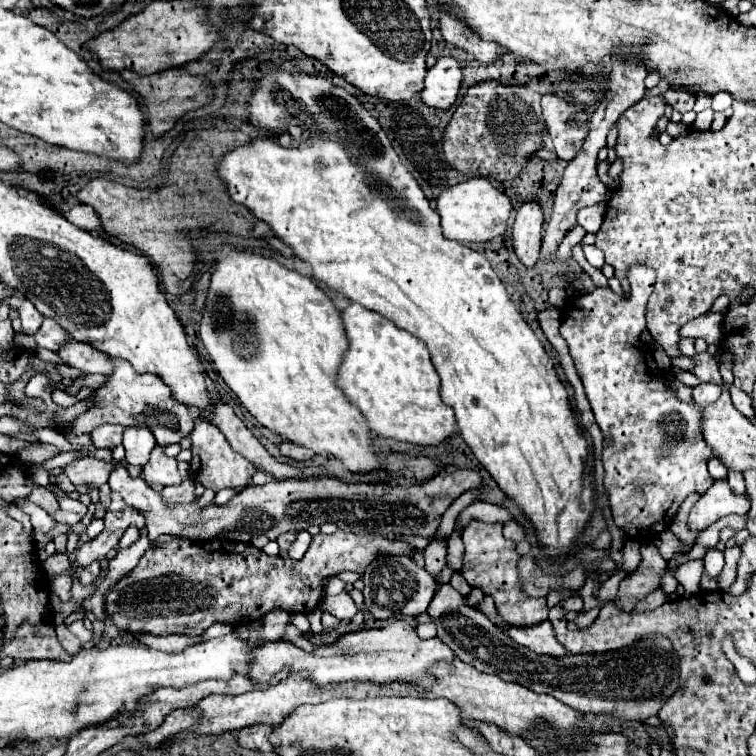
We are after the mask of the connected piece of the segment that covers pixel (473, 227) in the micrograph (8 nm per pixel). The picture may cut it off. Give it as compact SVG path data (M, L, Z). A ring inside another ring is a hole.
M485 177L469 179L455 187L447 187L437 199L437 211L441 215L443 237L461 241L461 243L471 243L471 241L485 243L497 235L505 235L511 207L513 207L511 199Z

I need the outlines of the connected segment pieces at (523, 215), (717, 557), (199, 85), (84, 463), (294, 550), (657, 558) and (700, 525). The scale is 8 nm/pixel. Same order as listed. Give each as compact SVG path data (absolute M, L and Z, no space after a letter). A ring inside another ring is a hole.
M535 201L523 203L521 209L517 211L513 223L513 243L517 257L525 267L533 267L539 259L543 221L545 221L543 211Z
M711 549L707 555L705 555L705 573L711 577L711 579L715 579L719 573L721 573L721 569L723 569L723 553L721 551L717 551L717 549Z
M167 69L163 73L155 73L155 75L147 75L147 77L137 75L133 71L123 71L121 75L143 97L145 107L147 107L147 115L149 115L149 129L155 135L161 135L165 131L171 131L173 125L185 113L195 111L199 107L205 107L207 103L213 101L213 83L209 79L205 79L205 77L191 75L185 69Z
M83 457L71 465L67 465L65 475L71 479L71 483L75 487L99 487L103 483L107 483L111 469L119 465L119 461L113 459L111 461L101 461L101 459L93 459L93 457Z
M301 531L301 533L297 535L297 539L295 539L295 541L291 543L291 547L289 547L289 557L291 557L291 559L301 559L301 557L307 553L309 543L311 543L311 535L309 535L307 531Z
M641 547L641 565L637 567L635 573L625 577L619 585L617 597L613 599L615 607L621 611L631 611L637 601L641 601L645 595L655 591L659 587L661 575L665 573L667 561L661 557L659 549L645 549Z
M721 479L715 481L715 485L691 509L689 525L697 531L703 531L721 517L727 517L731 513L745 515L749 509L749 495L735 495L727 479Z

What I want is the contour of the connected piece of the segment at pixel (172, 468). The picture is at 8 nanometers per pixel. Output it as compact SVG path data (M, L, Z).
M155 445L155 449L151 451L151 459L143 467L143 479L147 483L163 483L163 485L181 483L181 475L177 471L177 459L167 457L161 445Z

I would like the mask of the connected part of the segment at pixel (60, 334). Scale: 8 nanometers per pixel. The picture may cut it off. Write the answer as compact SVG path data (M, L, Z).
M45 319L41 329L33 337L37 341L37 347L49 349L49 351L57 351L57 347L61 347L61 343L65 343L65 339L71 339L67 335L67 331L61 329L61 325L53 319Z

